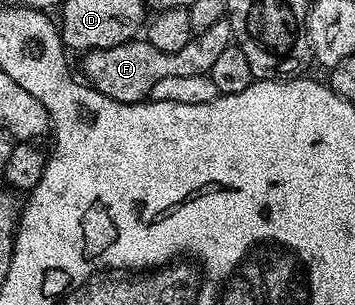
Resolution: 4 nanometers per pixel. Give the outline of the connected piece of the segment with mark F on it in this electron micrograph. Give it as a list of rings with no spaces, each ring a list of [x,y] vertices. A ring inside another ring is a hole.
[[[221,19],[214,25],[207,26],[202,33],[200,30],[187,43],[187,47],[182,47],[174,53],[159,51],[144,39],[130,39],[110,49],[88,50],[84,54],[85,62],[82,63],[81,69],[85,72],[84,80],[103,95],[123,103],[143,101],[149,97],[151,87],[155,87],[159,79],[167,79],[170,75],[210,74],[218,56],[227,51],[233,40],[232,27],[228,20]]]

